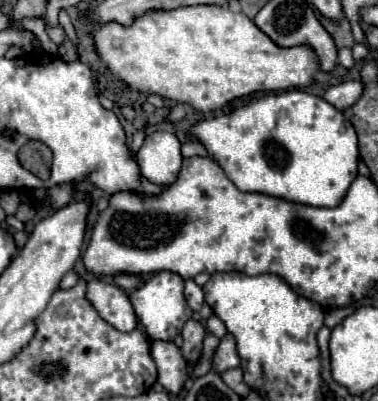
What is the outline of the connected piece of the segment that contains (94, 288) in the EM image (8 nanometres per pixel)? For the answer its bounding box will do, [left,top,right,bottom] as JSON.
[87,280,137,332]

